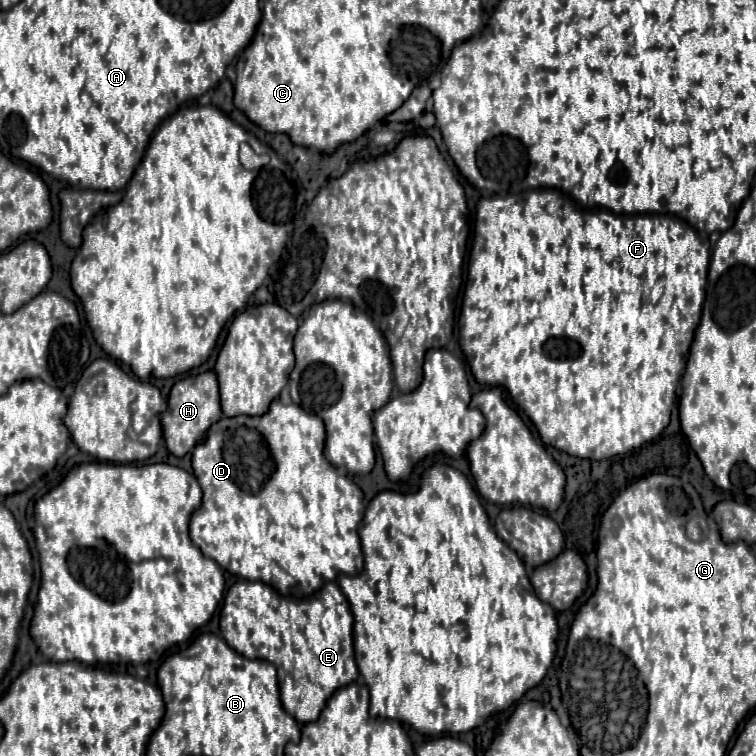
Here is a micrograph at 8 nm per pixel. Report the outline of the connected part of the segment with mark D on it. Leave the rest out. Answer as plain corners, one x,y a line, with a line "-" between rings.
274,400
270,404
268,414
264,416
236,416
236,418
222,416
222,420
218,420
208,430
206,442
198,444
192,450
194,474
202,486
204,496
202,496
200,508
192,514
190,538
202,550
202,554
206,558
216,560
230,574
242,580
250,580
250,582
262,580
264,584
276,588
276,592
284,592
284,596
288,596
288,592
296,592
296,596
308,596
308,592
316,592
316,588
322,588
324,584
328,584
328,580
334,582
340,574
360,574
364,570
364,554
362,554
362,544
360,544
360,526
362,526
364,512
366,512
364,494
348,476
338,474
338,470
324,458
324,442
326,442
324,422
314,414
304,412
296,404
284,406
280,404
280,400

